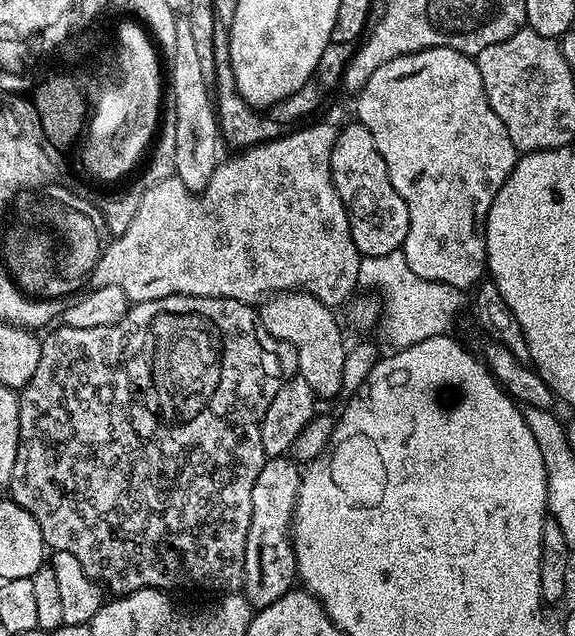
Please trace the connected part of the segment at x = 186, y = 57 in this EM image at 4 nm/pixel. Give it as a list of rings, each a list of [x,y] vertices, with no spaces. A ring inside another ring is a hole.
[[[178,18],[176,24],[176,48],[168,56],[168,100],[174,103],[174,153],[172,172],[184,182],[189,192],[202,192],[204,186],[210,181],[210,175],[218,168],[220,155],[218,147],[223,147],[222,135],[218,130],[218,122],[215,116],[214,100],[212,99],[211,87],[206,86],[203,81],[203,71],[196,55],[195,41],[191,35],[191,27],[185,18]]]

